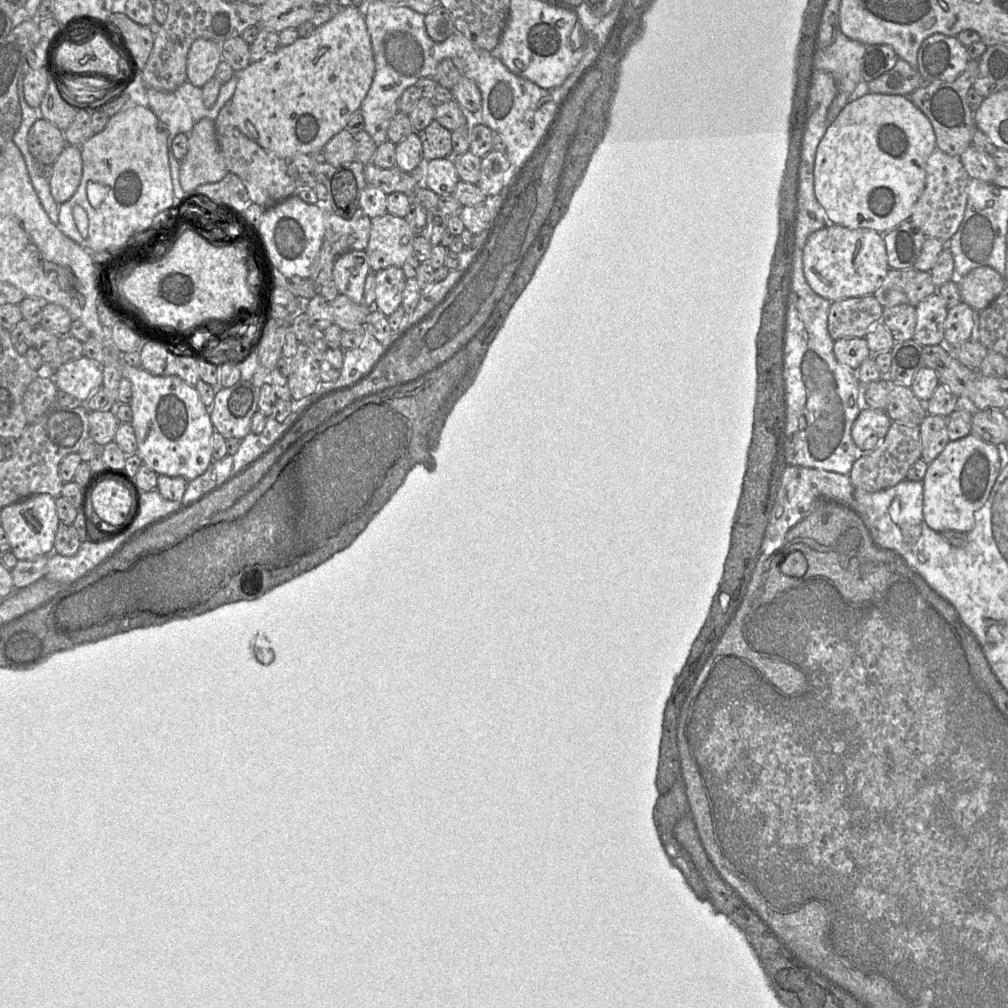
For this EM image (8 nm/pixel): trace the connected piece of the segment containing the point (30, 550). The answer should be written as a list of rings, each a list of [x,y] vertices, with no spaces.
[[[36,494],[1,509],[1,526],[8,536],[10,551],[18,560],[52,554],[59,524],[55,498],[49,494]]]

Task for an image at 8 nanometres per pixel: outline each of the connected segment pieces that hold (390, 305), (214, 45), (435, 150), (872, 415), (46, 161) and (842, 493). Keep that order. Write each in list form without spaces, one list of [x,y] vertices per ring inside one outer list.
[[[391,266],[375,272],[374,307],[385,316],[401,307],[406,276],[401,267]]]
[[[204,38],[195,40],[187,55],[187,81],[202,88],[214,77],[221,61],[220,43]]]
[[[436,120],[418,132],[423,146],[425,160],[452,158],[452,132],[443,127]]]
[[[862,408],[852,426],[852,438],[860,453],[874,450],[884,440],[891,423],[886,410]]]
[[[44,118],[35,121],[27,141],[31,155],[46,166],[51,166],[67,145],[64,132]]]
[[[801,467],[799,477],[811,487],[811,491],[818,497],[830,496],[839,503],[852,505],[854,486],[849,475]]]

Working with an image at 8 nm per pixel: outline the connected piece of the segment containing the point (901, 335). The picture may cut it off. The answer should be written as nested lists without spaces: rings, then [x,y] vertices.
[[[906,304],[886,307],[881,321],[896,343],[913,339],[917,321],[916,307]]]

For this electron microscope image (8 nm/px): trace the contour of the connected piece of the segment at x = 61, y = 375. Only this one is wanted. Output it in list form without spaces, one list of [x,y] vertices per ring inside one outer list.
[[[81,356],[61,365],[54,373],[54,382],[60,391],[86,402],[102,386],[103,366]]]

